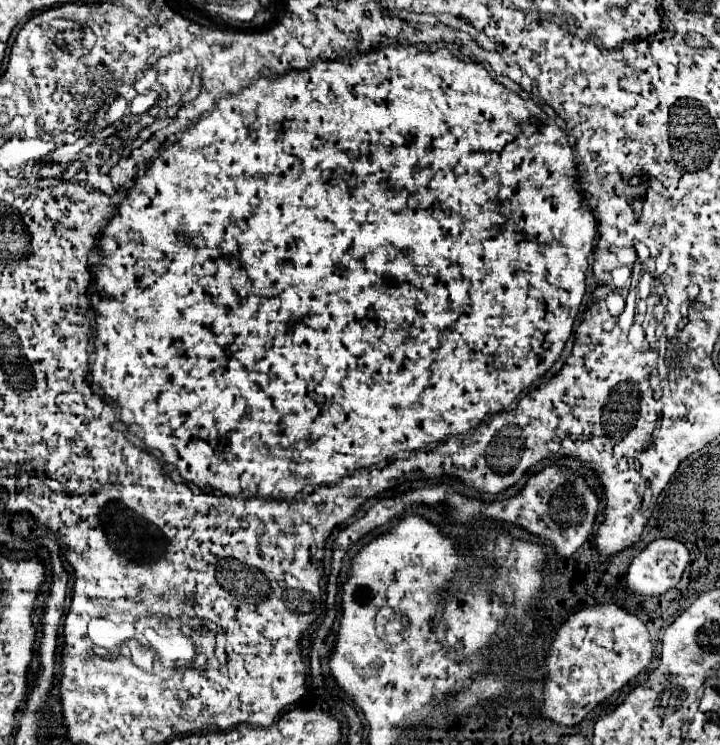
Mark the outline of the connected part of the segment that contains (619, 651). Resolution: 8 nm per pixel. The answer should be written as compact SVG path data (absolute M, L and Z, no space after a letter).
M613 603L581 609L561 625L551 645L549 659L545 661L549 679L541 715L561 725L577 725L591 709L645 669L649 661L649 631L637 615L631 615Z

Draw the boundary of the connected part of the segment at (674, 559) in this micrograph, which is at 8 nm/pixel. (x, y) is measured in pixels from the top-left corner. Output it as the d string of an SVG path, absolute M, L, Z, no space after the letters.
M655 539L631 561L627 585L639 595L661 595L679 583L687 563L689 551L681 541Z

